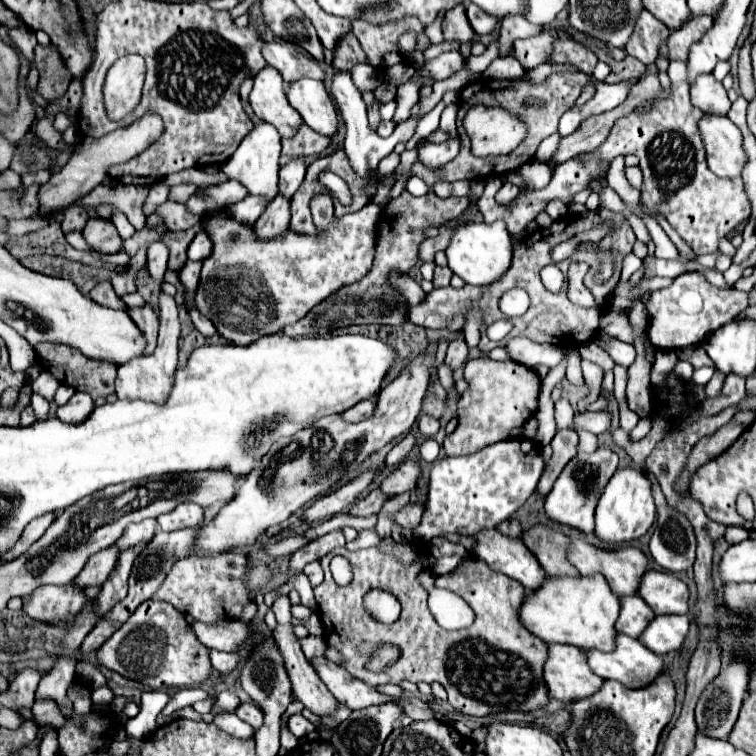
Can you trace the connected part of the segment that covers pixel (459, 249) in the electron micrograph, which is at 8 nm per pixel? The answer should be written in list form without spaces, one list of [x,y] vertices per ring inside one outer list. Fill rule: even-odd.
[[[497,220],[493,224],[465,222],[465,224],[457,226],[445,252],[447,252],[449,268],[459,278],[463,278],[467,284],[475,284],[475,286],[485,286],[485,284],[495,282],[497,278],[501,278],[509,270],[511,256],[513,256],[507,226],[501,220]]]

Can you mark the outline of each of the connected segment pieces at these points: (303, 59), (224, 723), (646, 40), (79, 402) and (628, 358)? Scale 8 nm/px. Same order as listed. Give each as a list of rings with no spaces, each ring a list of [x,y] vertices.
[[[265,42],[261,52],[267,64],[281,72],[285,82],[295,82],[299,78],[315,78],[315,80],[325,78],[325,72],[321,70],[321,66],[311,56],[301,52],[295,44]]]
[[[235,714],[217,716],[213,722],[215,722],[221,730],[225,730],[225,732],[237,736],[237,738],[245,738],[245,740],[247,740],[247,738],[253,738],[253,734],[255,734],[255,730],[253,730],[247,722],[243,722],[241,718],[237,718]]]
[[[643,10],[637,16],[635,30],[633,30],[625,50],[629,56],[635,56],[643,64],[653,64],[657,60],[657,50],[659,50],[661,42],[665,42],[669,38],[669,34],[671,34],[671,30],[661,20],[657,20],[653,14]]]
[[[75,392],[67,404],[57,408],[57,418],[63,422],[77,424],[77,422],[83,422],[93,412],[93,408],[95,408],[95,404],[93,404],[89,394]]]
[[[611,340],[605,350],[611,354],[611,358],[617,364],[621,364],[625,368],[629,368],[635,362],[635,356],[637,356],[637,352],[631,344],[625,344],[625,342],[619,342],[619,340]]]

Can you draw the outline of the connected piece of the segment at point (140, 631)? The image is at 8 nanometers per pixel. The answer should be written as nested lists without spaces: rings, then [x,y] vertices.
[[[155,598],[143,602],[131,614],[131,618],[97,650],[97,660],[109,670],[115,670],[129,680],[139,680],[153,690],[163,686],[183,688],[201,684],[211,670],[207,648],[189,630],[183,614],[169,606],[169,602]]]

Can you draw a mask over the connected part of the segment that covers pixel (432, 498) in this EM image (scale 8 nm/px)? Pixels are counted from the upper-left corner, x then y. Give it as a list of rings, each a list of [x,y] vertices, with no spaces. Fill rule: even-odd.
[[[503,440],[483,448],[473,456],[457,456],[435,460],[431,468],[429,498],[423,520],[415,528],[415,538],[429,544],[443,532],[471,536],[483,528],[495,528],[499,522],[511,518],[519,506],[535,492],[543,472],[543,458],[539,446],[531,440]]]

